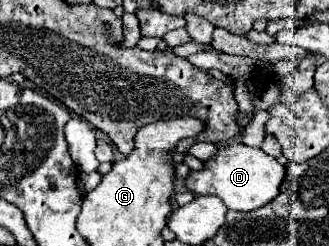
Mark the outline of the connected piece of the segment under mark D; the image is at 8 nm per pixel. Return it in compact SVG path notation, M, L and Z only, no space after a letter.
M234 142L220 148L210 160L206 160L204 170L190 172L190 176L186 178L186 186L194 194L210 194L222 198L228 210L252 212L278 196L284 176L286 166L280 164L276 158L268 156L260 148L250 148L246 144Z

